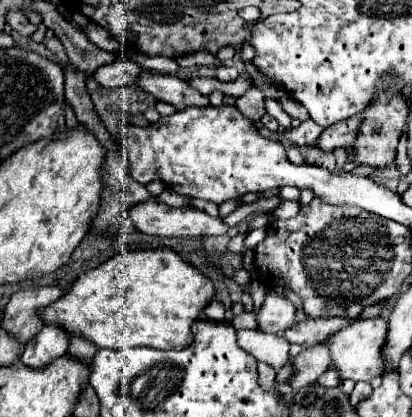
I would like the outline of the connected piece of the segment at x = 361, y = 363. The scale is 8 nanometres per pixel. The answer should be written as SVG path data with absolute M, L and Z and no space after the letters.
M376 316L376 318L356 320L354 324L344 326L344 330L332 334L332 338L328 338L326 344L332 350L332 366L338 370L338 378L340 380L352 378L354 382L358 382L358 380L370 382L372 376L382 376L384 374L382 346L384 346L386 332L388 332L388 322L380 316Z

